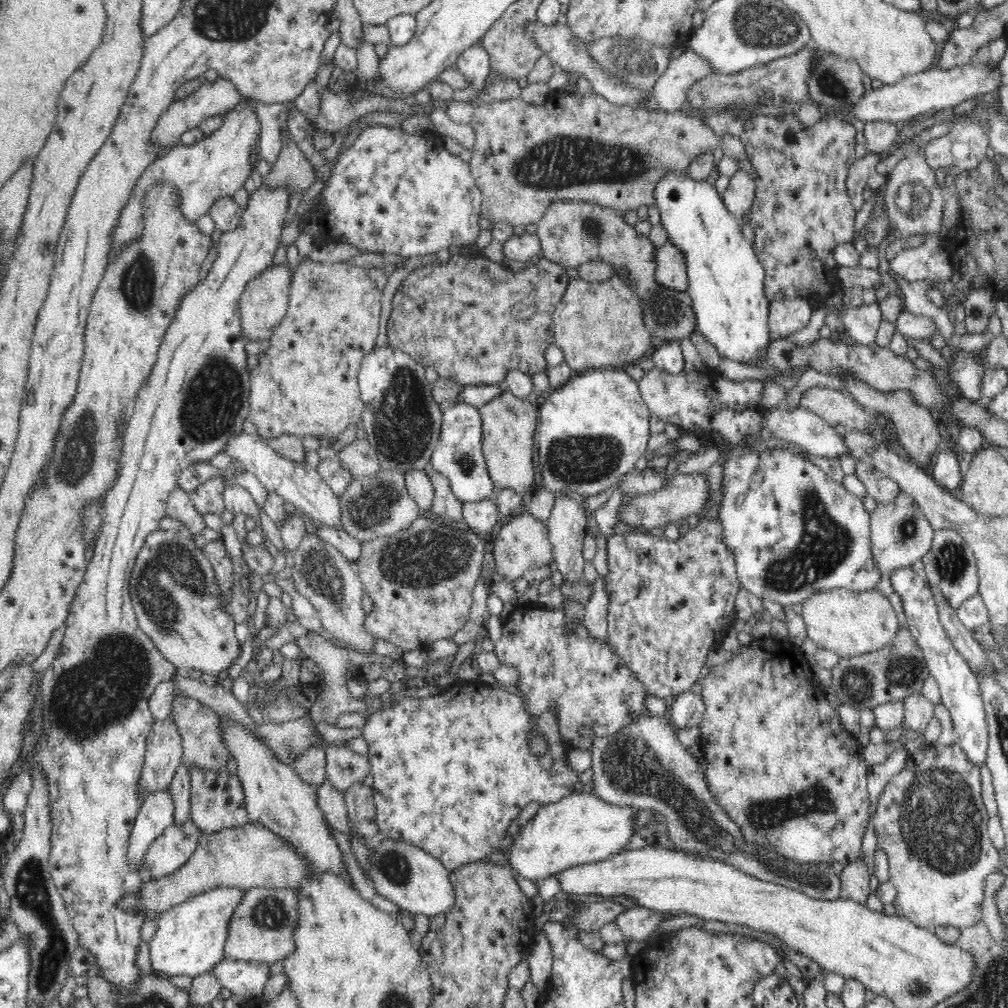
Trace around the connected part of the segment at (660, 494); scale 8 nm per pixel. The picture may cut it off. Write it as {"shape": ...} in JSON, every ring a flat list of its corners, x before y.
{"shape":[[680,473,677,476,673,476,673,479,668,484,655,493,648,493,621,504,617,518,618,522,628,523,630,527,650,530,650,528,658,528,675,521,687,519,692,514,698,515,704,509,706,510,710,500,710,486,705,473]]}

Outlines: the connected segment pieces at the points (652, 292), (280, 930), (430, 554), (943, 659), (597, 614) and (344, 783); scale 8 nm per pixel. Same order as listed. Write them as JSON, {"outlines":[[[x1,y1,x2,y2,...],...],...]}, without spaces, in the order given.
{"outlines":[[[564,201,552,204,537,223,540,255,566,268,578,269,592,261,607,263,620,271,620,278,630,282,641,298,645,328,651,337,678,342,689,338,696,330,695,311,687,292,660,287,655,280,656,250,649,238,636,235,635,229,623,220,614,209,604,208,595,202]],[[251,888,244,893,228,924,224,955,228,959,264,962,268,966,295,952,294,932,298,926,298,888]],[[418,517,408,528,378,539,360,543,360,558,356,569,363,582,365,595,372,600,373,610,365,618,363,628,370,636,392,642,403,651,426,648,442,638,453,638,468,622,472,606,472,590,480,578,485,540,461,524,435,518]],[[912,566,898,568,889,574,893,592,902,602,906,626,917,639,923,651,930,675,940,686,942,704,948,709,949,719,954,731,959,737,958,743,964,749,966,756,976,765,981,765,987,759,989,734,987,728,986,710,982,699,978,676,972,672,968,661,956,650,944,625,941,623,933,591,924,576,913,570]],[[600,575,594,576,593,593,583,609,583,623,588,632,596,638,608,636,608,596]],[[354,728,348,730,352,734,352,738,348,738,348,741,343,740,341,742,334,742,324,746,326,757,326,782,334,785,340,791,345,791,350,788,354,783,361,782,370,770,370,763,366,754,368,754,368,744,366,739,362,736,356,736,354,738]]]}

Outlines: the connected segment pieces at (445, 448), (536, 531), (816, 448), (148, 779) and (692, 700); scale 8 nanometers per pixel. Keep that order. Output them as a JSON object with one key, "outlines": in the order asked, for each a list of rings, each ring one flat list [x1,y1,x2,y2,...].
{"outlines":[[[456,402,443,409,439,443,430,462,435,473,448,480,452,493,463,503,488,499,495,489,492,480,489,479,489,470,481,447,482,441,482,419,478,407]],[[525,508,515,513,515,517,512,517,500,528,498,536,494,538,494,542,491,544,494,546,492,554,496,560,494,572,498,572,500,577,509,581,526,577,541,566,550,564,553,560,553,548,549,541,547,525,536,519]],[[782,405,770,407,768,414,766,414,766,428,774,438,794,443,804,449,805,452,814,454,814,456,839,458,842,454,848,453,845,439,838,436,834,427,828,425,824,419,812,413,812,411,803,409,802,406,792,410,784,408]],[[172,716,155,722,146,745,138,788,138,795,142,797,140,804,150,793,169,790,174,775,182,763,182,740]],[[687,691,675,698,667,719,676,730,686,730,686,727,700,725,704,714,705,705,701,696]]]}

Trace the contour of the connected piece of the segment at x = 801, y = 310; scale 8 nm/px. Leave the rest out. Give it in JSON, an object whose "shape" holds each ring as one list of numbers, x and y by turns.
{"shape":[[798,297,792,300,770,300,767,323,771,339,786,339,806,328,812,316,811,305,808,300]]}

